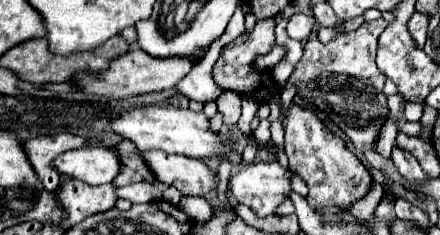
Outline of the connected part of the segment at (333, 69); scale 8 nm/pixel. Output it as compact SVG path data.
M385 19L365 21L355 31L337 33L337 37L329 43L321 43L317 35L311 35L303 47L303 57L289 77L289 81L297 83L297 93L305 101L333 117L331 121L353 141L357 151L373 149L377 133L385 121L381 119L387 109L387 97L383 95L385 75L375 65L377 39L385 27Z

